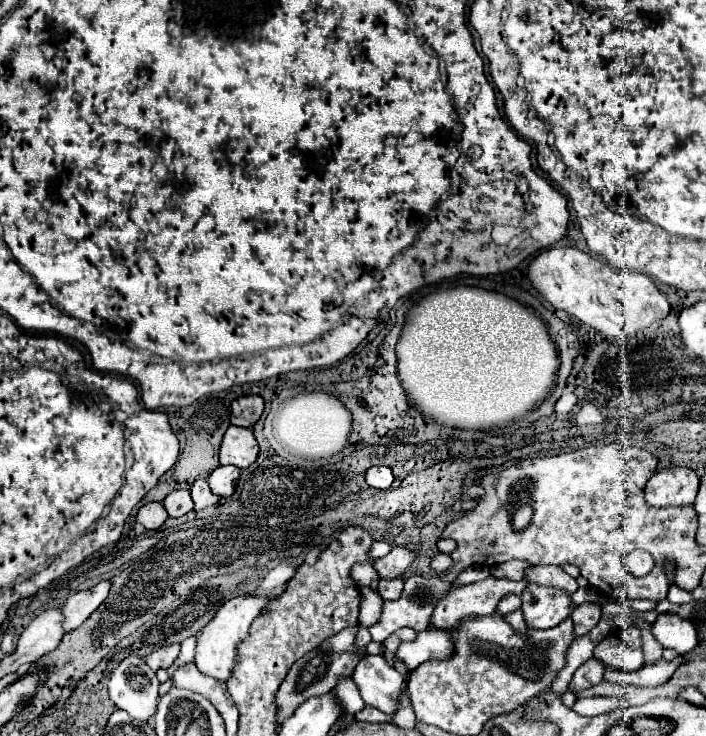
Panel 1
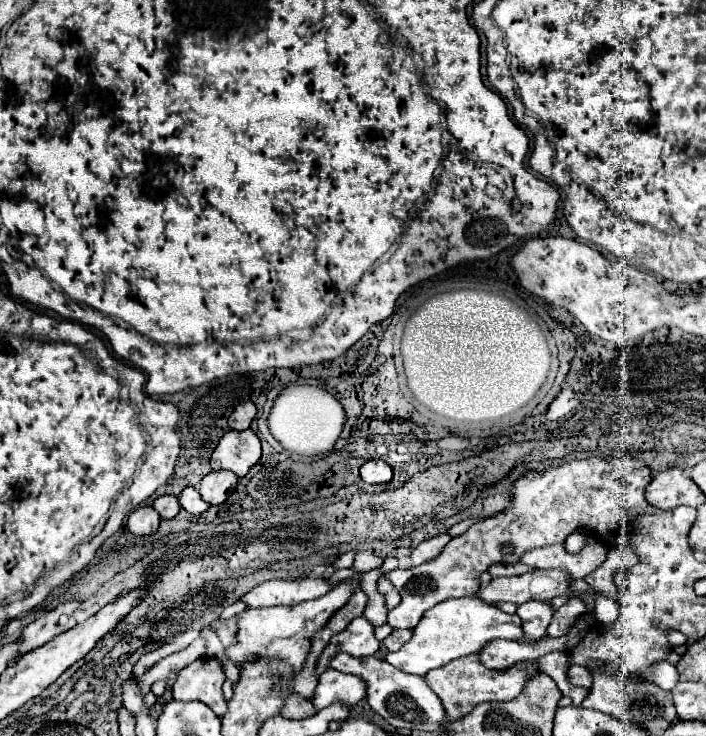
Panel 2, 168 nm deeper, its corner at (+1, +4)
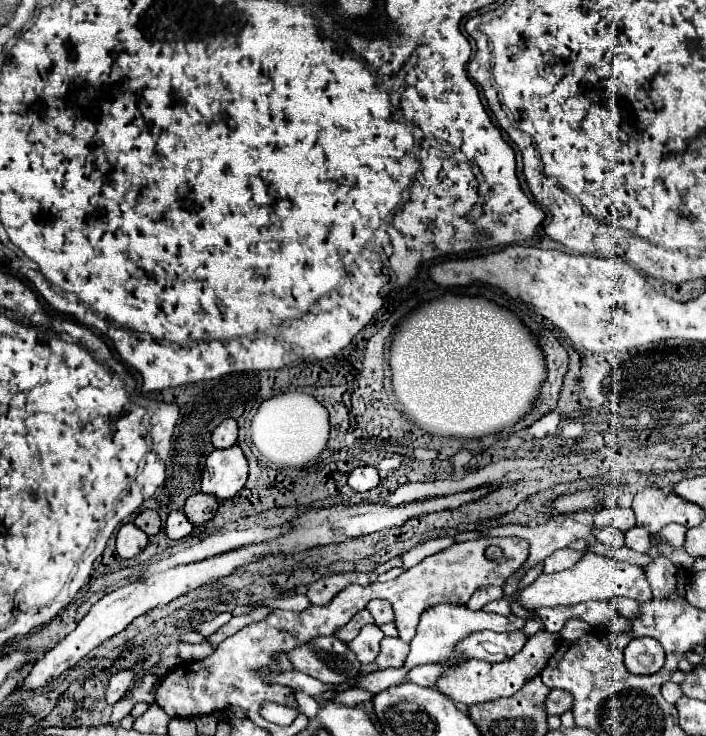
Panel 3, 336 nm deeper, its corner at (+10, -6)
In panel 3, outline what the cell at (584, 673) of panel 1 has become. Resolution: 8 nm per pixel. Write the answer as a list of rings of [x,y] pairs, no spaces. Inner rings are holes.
[[[552,690],[544,702],[546,716],[562,716],[566,710],[572,708],[572,702],[574,698],[566,690]]]

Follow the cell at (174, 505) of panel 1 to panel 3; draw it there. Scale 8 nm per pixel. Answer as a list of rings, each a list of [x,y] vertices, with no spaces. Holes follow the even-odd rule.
[[[144,510],[144,512],[140,512],[140,514],[136,516],[134,524],[136,524],[142,532],[146,532],[148,536],[154,536],[154,534],[160,532],[160,516],[158,516],[158,512],[154,512],[154,510]]]

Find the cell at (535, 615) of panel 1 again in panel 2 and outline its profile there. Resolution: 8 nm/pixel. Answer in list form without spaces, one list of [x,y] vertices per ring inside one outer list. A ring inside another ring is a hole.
[[[529,600],[519,606],[519,612],[523,612],[523,632],[525,640],[537,640],[543,638],[547,632],[547,626],[553,620],[553,606],[547,600]]]

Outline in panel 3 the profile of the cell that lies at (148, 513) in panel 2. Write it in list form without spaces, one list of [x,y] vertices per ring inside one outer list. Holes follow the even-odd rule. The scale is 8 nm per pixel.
[[[124,524],[116,534],[116,552],[120,558],[134,558],[148,544],[148,536],[134,524]]]

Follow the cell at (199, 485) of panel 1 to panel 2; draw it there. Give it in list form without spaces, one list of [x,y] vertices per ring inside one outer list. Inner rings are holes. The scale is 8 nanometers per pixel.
[[[189,486],[189,488],[185,488],[183,492],[181,492],[181,496],[179,496],[179,502],[181,502],[181,506],[187,510],[187,512],[191,512],[191,514],[203,514],[211,504],[209,502],[205,502],[203,498],[201,498],[201,494],[199,494],[199,490],[197,488],[193,488],[193,486]]]

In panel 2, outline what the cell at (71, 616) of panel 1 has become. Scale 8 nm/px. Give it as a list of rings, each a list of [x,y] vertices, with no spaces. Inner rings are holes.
[[[69,600],[59,604],[57,608],[43,612],[37,620],[33,620],[31,624],[27,624],[23,628],[21,640],[25,640],[25,652],[35,650],[37,646],[53,640],[55,636],[67,632],[69,628],[75,626],[75,618],[73,612],[81,606],[79,600]]]

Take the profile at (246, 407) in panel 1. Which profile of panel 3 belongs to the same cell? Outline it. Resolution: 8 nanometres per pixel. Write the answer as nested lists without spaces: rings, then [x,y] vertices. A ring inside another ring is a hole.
[[[228,418],[212,432],[212,446],[214,448],[230,448],[236,444],[238,438],[238,424]]]

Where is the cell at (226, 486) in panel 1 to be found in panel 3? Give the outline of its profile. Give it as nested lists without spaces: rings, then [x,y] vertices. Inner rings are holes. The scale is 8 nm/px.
[[[196,494],[196,496],[190,496],[186,500],[186,506],[184,506],[184,514],[186,518],[194,524],[194,526],[204,526],[206,522],[210,522],[216,514],[216,508],[218,508],[218,502],[216,498],[212,498],[210,494]]]

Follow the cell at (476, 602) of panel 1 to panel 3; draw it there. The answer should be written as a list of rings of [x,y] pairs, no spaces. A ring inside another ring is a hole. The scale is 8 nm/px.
[[[586,552],[574,568],[556,574],[542,574],[534,584],[524,588],[518,598],[526,610],[534,610],[538,606],[574,606],[586,600],[606,600],[606,598],[632,598],[638,604],[652,600],[652,590],[646,580],[646,574],[640,566],[620,562],[612,556],[600,556],[594,552]]]

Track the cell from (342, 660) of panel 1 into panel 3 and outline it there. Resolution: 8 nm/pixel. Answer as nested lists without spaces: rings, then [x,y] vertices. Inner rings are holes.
[[[370,624],[370,626],[364,626],[360,630],[360,634],[352,642],[348,642],[348,646],[352,646],[352,650],[356,652],[356,656],[362,664],[370,664],[376,660],[376,656],[380,652],[382,638],[384,638],[384,634],[378,630],[378,626]]]

